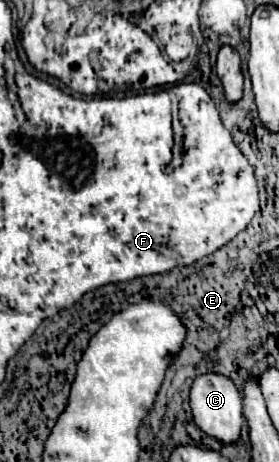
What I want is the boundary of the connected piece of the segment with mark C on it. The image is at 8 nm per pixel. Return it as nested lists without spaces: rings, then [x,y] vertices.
[[[216,373],[196,377],[190,389],[190,407],[192,407],[194,423],[208,437],[220,441],[222,445],[234,445],[240,439],[240,431],[246,423],[246,419],[242,419],[242,397],[228,377]]]

